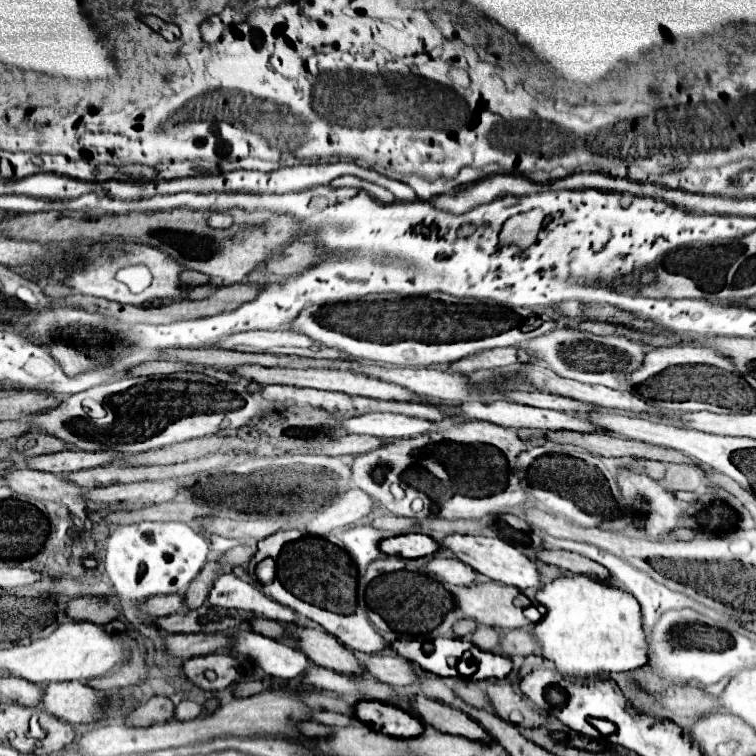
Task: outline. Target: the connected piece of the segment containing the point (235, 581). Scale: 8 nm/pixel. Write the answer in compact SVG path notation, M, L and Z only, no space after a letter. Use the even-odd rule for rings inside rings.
M221 574L215 580L209 592L209 602L219 608L257 612L265 618L271 618L283 624L297 624L297 626L303 624L303 620L291 608L285 608L283 604L269 600L261 590L253 588L251 584L237 578L235 574Z

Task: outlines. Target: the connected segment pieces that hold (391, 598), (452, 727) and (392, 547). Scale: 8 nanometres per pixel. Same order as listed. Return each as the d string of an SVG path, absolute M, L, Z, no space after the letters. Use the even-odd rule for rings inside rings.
M409 570L377 574L373 580L365 584L363 600L367 608L377 612L403 640L425 640L443 622L443 616L455 608L453 594L441 582L437 582L429 574ZM415 588L425 588L425 592Z
M417 696L411 700L411 710L415 716L419 716L425 724L445 732L445 734L457 734L475 742L491 744L491 734L475 720L471 720L465 712L451 708L439 700L429 700L423 696Z
M411 532L411 534L383 540L381 550L385 554L401 556L401 558L425 558L425 556L433 556L435 552L439 552L441 546L427 534Z

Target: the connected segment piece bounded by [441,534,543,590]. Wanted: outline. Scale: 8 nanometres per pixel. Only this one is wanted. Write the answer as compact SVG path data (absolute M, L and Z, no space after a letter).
M453 534L447 536L445 540L441 540L441 546L449 552L453 552L461 562L469 564L473 570L477 570L479 574L495 580L495 582L503 582L509 586L515 586L519 590L539 590L541 588L541 578L539 578L539 570L537 564L533 560L529 560L525 554L521 554L515 546L503 542L501 538L487 538L487 536L469 536L469 534Z

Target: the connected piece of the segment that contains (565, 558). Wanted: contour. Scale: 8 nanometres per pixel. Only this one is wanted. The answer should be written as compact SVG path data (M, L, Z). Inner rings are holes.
M541 550L539 558L547 564L555 564L563 570L569 570L573 574L585 574L585 576L601 576L601 580L611 580L609 572L605 572L605 568L601 568L601 564L573 554L573 552L563 552L563 550Z

